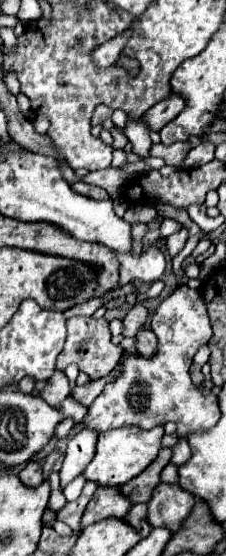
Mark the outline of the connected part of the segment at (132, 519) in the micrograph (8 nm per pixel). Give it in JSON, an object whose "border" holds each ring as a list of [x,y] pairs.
{"border":[[[138,503],[138,505],[132,505],[130,507],[130,513],[126,513],[126,517],[124,517],[124,521],[128,523],[128,525],[132,525],[136,531],[138,531],[138,535],[144,539],[148,533],[150,533],[150,525],[146,523],[146,505],[144,503]]]}

